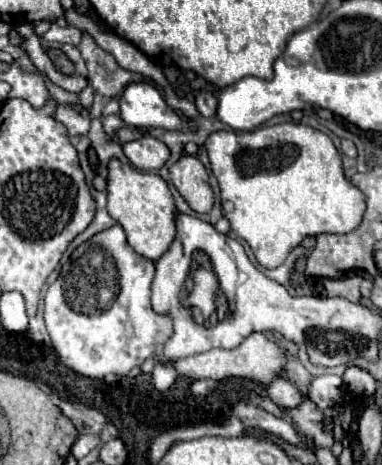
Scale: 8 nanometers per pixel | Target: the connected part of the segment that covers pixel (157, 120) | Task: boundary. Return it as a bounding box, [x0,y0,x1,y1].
[120,84,192,130]

